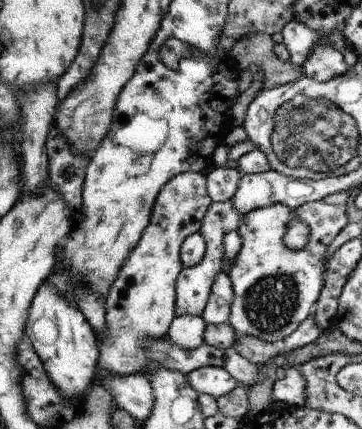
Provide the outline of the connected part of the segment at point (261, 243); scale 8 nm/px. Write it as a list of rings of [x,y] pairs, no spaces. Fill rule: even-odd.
[[[324,200],[308,202],[294,209],[286,204],[274,204],[248,212],[237,230],[242,237],[242,249],[228,272],[236,296],[228,319],[234,331],[275,345],[292,335],[315,310],[325,286],[328,247],[346,223],[346,206]],[[292,219],[302,219],[310,229],[306,247],[298,251],[284,245],[284,235]]]

